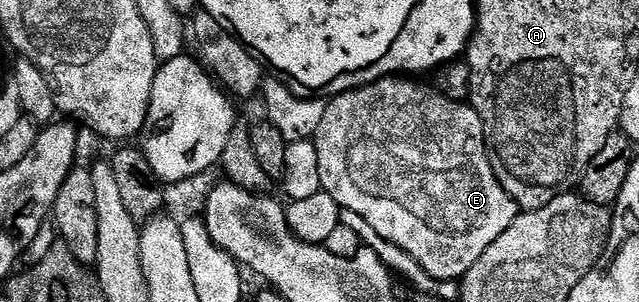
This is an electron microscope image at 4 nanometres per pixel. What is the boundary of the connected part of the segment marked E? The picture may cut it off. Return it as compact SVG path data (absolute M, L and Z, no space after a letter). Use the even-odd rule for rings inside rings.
M407 76L382 78L373 84L350 90L330 99L326 103L325 116L322 117L321 126L317 128L313 141L321 167L322 193L333 196L333 200L337 200L337 204L342 209L357 212L360 223L364 227L368 226L376 234L376 239L389 242L397 249L404 250L409 256L413 256L413 260L417 260L417 264L421 264L421 268L425 268L429 276L438 278L441 282L449 282L462 279L463 275L469 272L469 268L473 268L473 264L481 260L485 248L489 248L489 244L493 244L493 240L497 240L497 236L501 236L501 232L505 232L505 228L513 224L513 220L521 211L515 199L509 196L509 192L501 188L493 172L491 155L487 153L487 137L483 131L481 116L477 116L475 109L467 102L454 102L441 96L430 85L418 86L415 82L418 81Z

